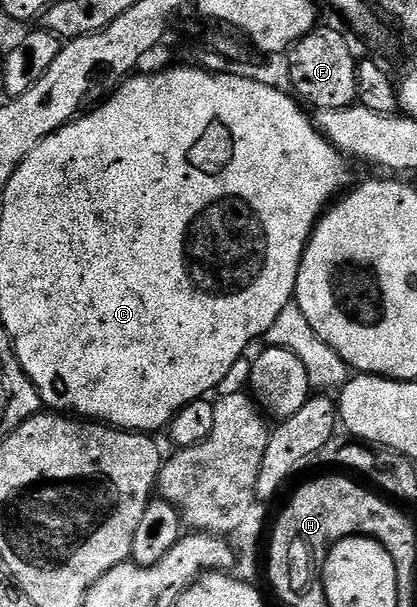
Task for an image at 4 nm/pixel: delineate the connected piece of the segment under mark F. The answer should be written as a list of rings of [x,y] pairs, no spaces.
[[[315,27],[286,53],[286,60],[287,76],[291,79],[294,95],[308,105],[311,103],[312,109],[341,110],[352,107],[358,101],[359,60],[351,53],[350,42],[337,29]]]

